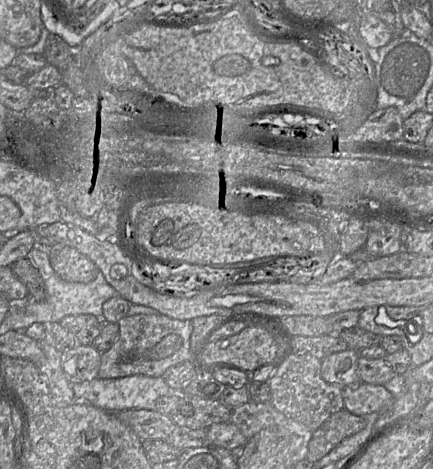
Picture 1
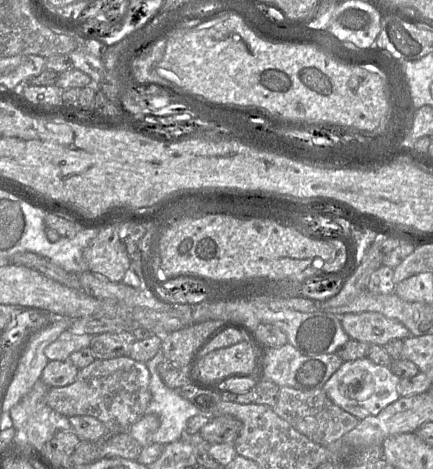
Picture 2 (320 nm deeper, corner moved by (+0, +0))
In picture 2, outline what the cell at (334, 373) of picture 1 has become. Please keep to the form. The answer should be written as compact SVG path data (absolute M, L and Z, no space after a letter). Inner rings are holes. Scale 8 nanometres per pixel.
M364 357L343 361L324 384L323 390L333 403L360 420L379 414L400 397L399 380L400 378L391 371L390 367L375 364L368 357Z

